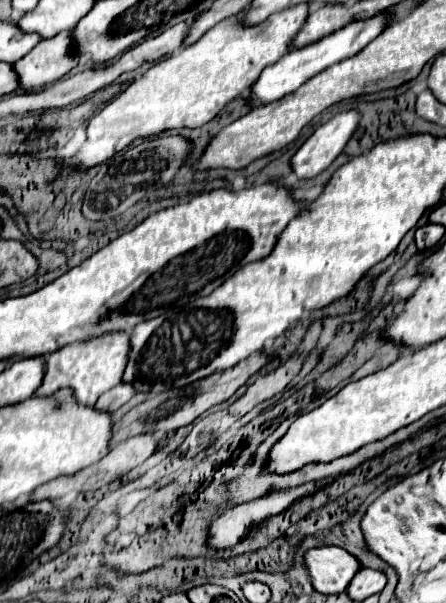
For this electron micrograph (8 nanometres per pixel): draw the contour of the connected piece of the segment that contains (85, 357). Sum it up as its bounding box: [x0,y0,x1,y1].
[35,332,131,406]

